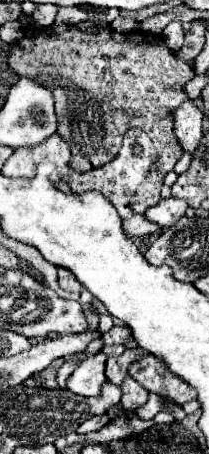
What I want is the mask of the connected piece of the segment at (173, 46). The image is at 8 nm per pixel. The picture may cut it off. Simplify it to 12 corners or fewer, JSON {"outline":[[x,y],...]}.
{"outline":[[169,23],[163,29],[165,45],[179,51],[185,31],[181,23]]}

